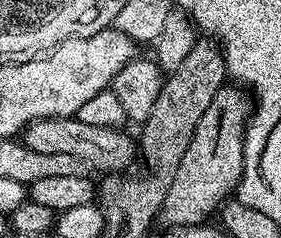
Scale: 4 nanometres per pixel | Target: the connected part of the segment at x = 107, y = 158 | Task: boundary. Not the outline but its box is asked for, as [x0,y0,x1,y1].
[23,118,139,176]

